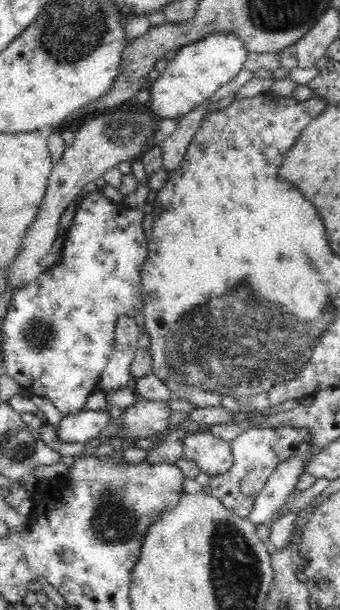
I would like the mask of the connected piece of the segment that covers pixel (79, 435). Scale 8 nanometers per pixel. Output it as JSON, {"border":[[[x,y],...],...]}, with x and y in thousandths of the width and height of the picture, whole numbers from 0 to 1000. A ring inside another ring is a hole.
{"border":[[[321,666],[309,672],[238,672],[209,682],[185,682],[165,700],[174,725],[185,728],[244,728],[282,720],[297,707],[318,698],[326,684],[318,677]]]}

